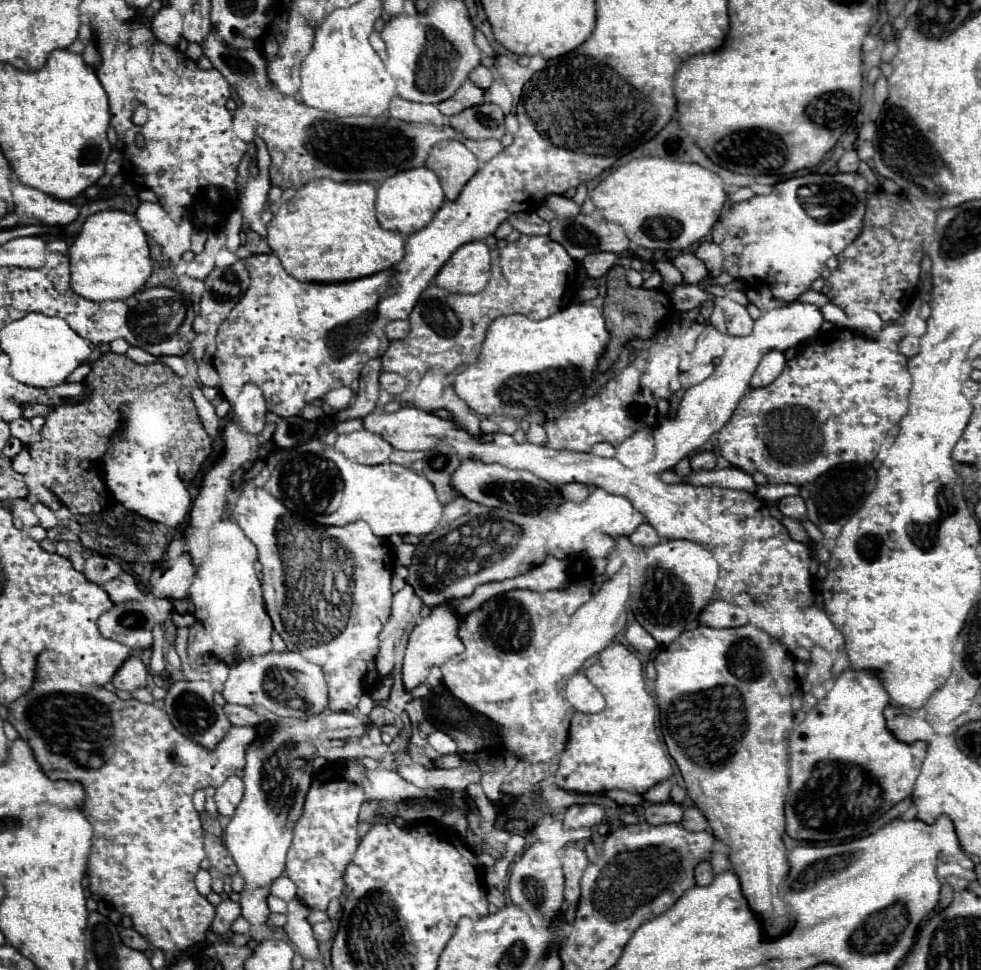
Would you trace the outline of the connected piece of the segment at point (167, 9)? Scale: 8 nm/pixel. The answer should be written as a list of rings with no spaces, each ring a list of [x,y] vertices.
[[[162,5],[152,17],[152,33],[160,41],[176,45],[182,37],[182,13],[172,5]]]

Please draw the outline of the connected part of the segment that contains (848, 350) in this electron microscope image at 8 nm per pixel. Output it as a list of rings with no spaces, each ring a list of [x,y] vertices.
[[[850,335],[828,345],[810,345],[806,353],[800,353],[786,363],[774,383],[760,389],[750,389],[742,397],[732,419],[718,433],[722,457],[746,473],[754,473],[758,469],[770,483],[792,483],[796,487],[814,481],[826,469],[842,461],[874,461],[890,427],[898,425],[908,413],[912,377],[906,369],[906,361],[908,359],[904,355],[882,349],[874,339],[862,335]]]

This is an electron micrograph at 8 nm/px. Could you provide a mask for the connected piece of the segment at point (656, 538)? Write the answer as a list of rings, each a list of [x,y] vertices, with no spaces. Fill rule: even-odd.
[[[642,523],[628,539],[630,539],[630,543],[640,545],[640,547],[650,547],[650,545],[656,545],[662,541],[662,537],[654,531],[654,527],[650,523]]]

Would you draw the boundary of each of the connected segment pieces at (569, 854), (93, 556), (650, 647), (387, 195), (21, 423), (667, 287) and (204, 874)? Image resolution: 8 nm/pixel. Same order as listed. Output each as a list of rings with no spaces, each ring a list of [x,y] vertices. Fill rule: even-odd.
[[[568,845],[562,863],[564,863],[564,877],[566,877],[564,899],[566,899],[566,905],[574,909],[580,899],[580,877],[588,865],[588,857],[582,847]]]
[[[90,553],[90,555],[86,557],[84,575],[86,575],[88,581],[92,581],[92,583],[96,583],[96,585],[108,583],[108,557],[98,555],[98,553]]]
[[[636,621],[628,623],[628,627],[626,627],[626,639],[628,639],[628,643],[636,651],[640,651],[644,655],[648,655],[650,651],[654,651],[658,647],[658,643],[654,641],[654,637],[640,623],[636,623]]]
[[[416,167],[416,169],[402,171],[388,177],[378,187],[376,217],[384,229],[394,229],[404,235],[410,235],[422,229],[434,217],[434,213],[438,211],[442,203],[444,203],[444,191],[436,173],[432,173],[428,167]]]
[[[16,419],[16,421],[12,421],[12,423],[10,423],[10,431],[12,431],[12,437],[16,437],[16,439],[22,441],[22,445],[28,445],[28,441],[30,441],[30,437],[32,437],[32,433],[34,433],[30,421],[26,421],[26,419]]]
[[[650,261],[650,263],[664,277],[664,291],[672,291],[674,285],[682,283],[682,273],[670,261]]]
[[[200,869],[198,873],[196,873],[196,879],[194,879],[194,883],[196,883],[196,889],[198,889],[198,893],[200,895],[208,895],[210,891],[212,891],[212,879],[210,879],[210,873],[208,871],[204,871],[204,869]]]

